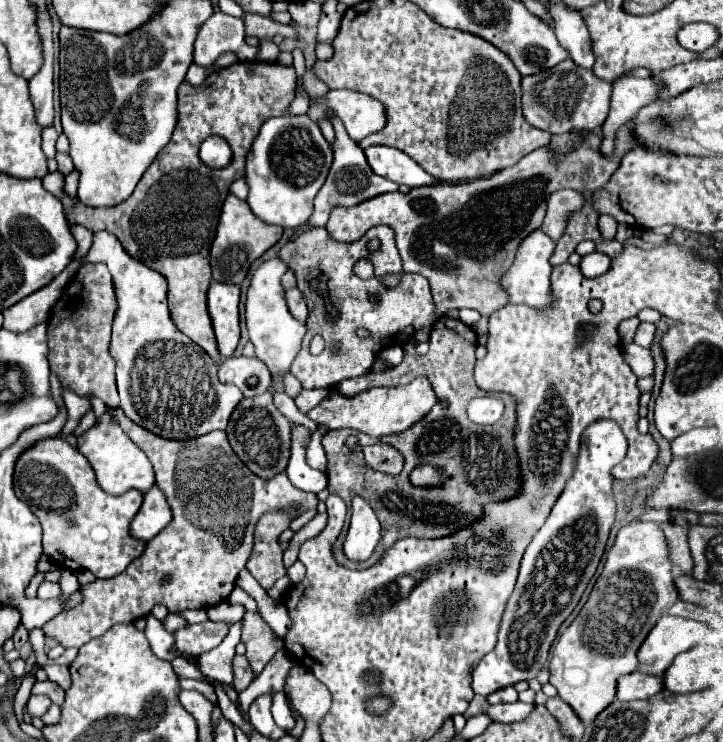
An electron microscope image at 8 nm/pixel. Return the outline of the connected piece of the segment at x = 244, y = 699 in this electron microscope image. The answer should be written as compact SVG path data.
M285 650L277 652L271 662L263 668L263 672L253 680L253 684L243 690L239 694L239 702L241 702L241 710L249 710L249 704L261 696L261 694L273 694L273 692L281 692L283 690L283 680L287 678L287 672L291 670L293 664L293 656L287 654Z

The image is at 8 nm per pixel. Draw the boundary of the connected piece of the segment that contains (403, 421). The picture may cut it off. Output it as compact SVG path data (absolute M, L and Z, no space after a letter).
M415 378L413 382L405 386L395 386L395 388L371 388L355 396L345 396L339 390L329 392L327 398L317 404L307 412L307 416L317 422L318 425L329 426L329 430L339 430L339 428L353 428L359 432L365 432L369 436L381 438L387 434L399 434L419 422L437 402L435 392L429 384L427 378Z

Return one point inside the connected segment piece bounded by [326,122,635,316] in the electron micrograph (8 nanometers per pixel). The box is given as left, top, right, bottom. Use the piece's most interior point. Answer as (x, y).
(461, 237)

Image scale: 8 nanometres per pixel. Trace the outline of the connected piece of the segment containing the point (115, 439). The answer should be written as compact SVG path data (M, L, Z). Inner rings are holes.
M107 408L107 414L93 428L89 428L85 434L81 434L77 440L79 440L77 450L89 460L89 464L97 476L97 484L103 488L103 492L121 496L123 492L139 490L141 494L145 494L145 492L149 492L151 486L155 486L155 474L153 474L149 458L111 420L109 408Z

